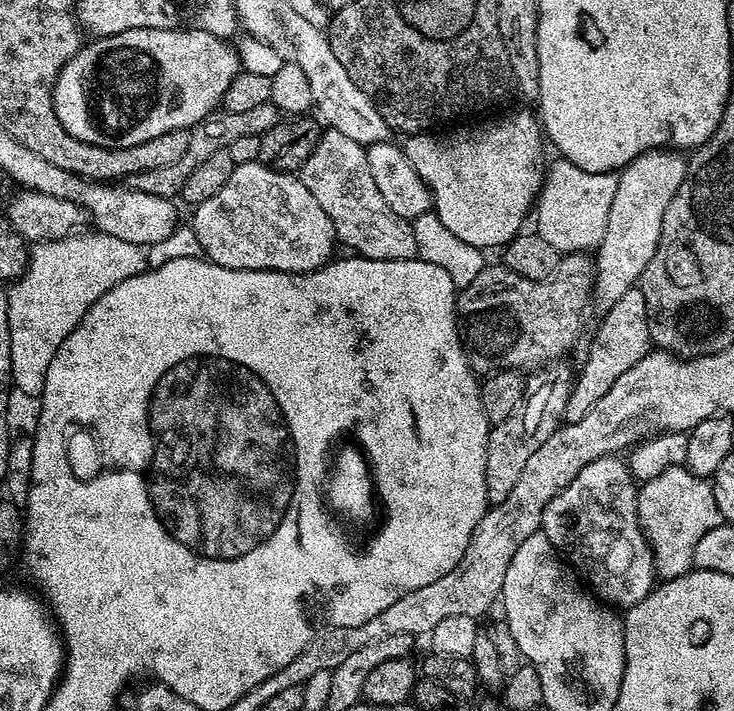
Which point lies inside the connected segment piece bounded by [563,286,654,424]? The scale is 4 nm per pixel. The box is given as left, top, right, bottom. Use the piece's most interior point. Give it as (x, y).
(622, 339)

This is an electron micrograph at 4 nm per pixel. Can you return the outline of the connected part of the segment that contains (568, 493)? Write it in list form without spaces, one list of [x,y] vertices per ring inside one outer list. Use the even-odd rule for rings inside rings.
[[[615,455],[603,456],[590,462],[590,466],[582,466],[582,470],[578,470],[574,482],[570,482],[570,486],[561,490],[548,503],[544,511],[542,531],[546,534],[546,538],[550,538],[556,551],[574,569],[575,575],[605,605],[615,606],[620,610],[633,608],[635,604],[645,600],[658,580],[656,563],[652,557],[652,547],[648,544],[638,522],[637,491],[637,481],[633,480],[627,463]]]

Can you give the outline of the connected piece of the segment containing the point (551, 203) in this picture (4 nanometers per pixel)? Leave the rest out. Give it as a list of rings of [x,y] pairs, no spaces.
[[[556,158],[553,164],[551,161],[547,165],[544,187],[534,205],[535,231],[562,254],[591,253],[600,247],[606,234],[606,218],[610,218],[610,202],[614,202],[615,189],[613,173],[587,172],[574,166],[574,162]]]

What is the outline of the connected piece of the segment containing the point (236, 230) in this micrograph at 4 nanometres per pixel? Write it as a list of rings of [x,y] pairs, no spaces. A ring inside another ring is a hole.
[[[253,162],[253,164],[237,163],[234,174],[230,174],[229,180],[226,181],[226,186],[222,186],[222,190],[218,190],[218,194],[214,194],[214,198],[209,198],[206,202],[195,205],[193,212],[196,213],[192,216],[192,232],[196,235],[197,242],[200,243],[201,250],[199,249],[199,251],[212,263],[233,268],[234,270],[250,270],[251,272],[313,272],[329,263],[334,256],[332,251],[338,248],[334,222],[330,222],[330,214],[326,214],[326,210],[322,210],[322,205],[314,199],[314,194],[310,194],[310,190],[306,190],[306,186],[301,182],[299,175],[290,172],[279,172],[273,168],[267,168],[259,162]]]

